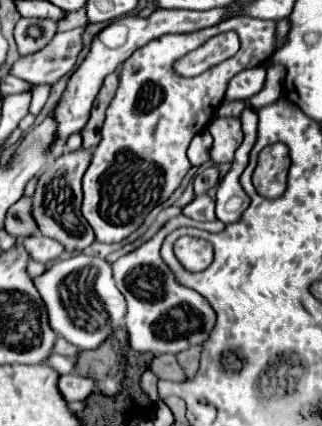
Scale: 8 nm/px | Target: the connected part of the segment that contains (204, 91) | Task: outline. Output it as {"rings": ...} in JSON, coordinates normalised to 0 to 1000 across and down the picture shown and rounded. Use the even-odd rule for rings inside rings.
{"rings":[[[724,40],[705,49],[686,49],[668,63],[618,68],[599,77],[568,77],[568,82],[512,82],[494,87],[488,96],[469,96],[463,106],[425,115],[413,134],[401,134],[376,167],[370,167],[370,209],[357,232],[345,237],[332,256],[332,279],[314,303],[314,336],[289,354],[283,387],[258,415],[258,509],[270,523],[289,533],[301,566],[314,570],[370,570],[394,561],[463,505],[463,495],[506,472],[531,462],[531,453],[562,434],[568,415],[587,406],[593,387],[587,373],[575,369],[575,350],[587,345],[587,331],[624,312],[624,303],[643,303],[693,242],[699,214],[711,190],[786,157],[811,157],[835,143],[835,134],[854,124],[860,110],[860,49],[842,45],[786,45],[786,40]],[[699,73],[730,73],[748,92],[748,115],[705,138],[699,148],[612,176],[612,181],[568,181],[556,176],[537,157],[543,143],[556,143],[568,129],[587,120],[624,110],[643,92],[661,82],[699,77]]]}

